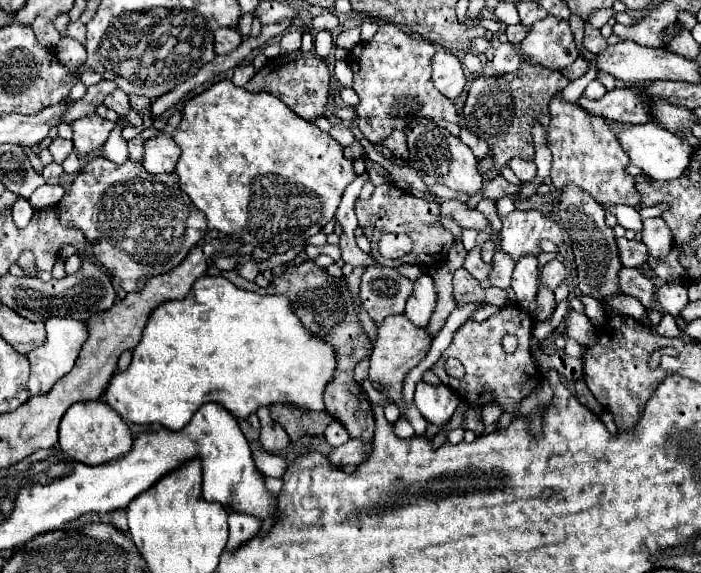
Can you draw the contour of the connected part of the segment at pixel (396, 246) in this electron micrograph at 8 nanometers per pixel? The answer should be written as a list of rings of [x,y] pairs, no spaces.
[[[385,234],[379,240],[379,252],[383,258],[389,258],[389,260],[397,260],[409,254],[412,248],[412,240],[405,234]]]

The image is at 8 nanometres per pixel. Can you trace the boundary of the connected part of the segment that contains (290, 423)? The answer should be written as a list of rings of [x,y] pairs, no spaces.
[[[277,404],[271,410],[275,422],[279,422],[291,440],[299,440],[303,436],[323,436],[325,428],[333,422],[333,416],[327,412],[297,412],[295,408]]]

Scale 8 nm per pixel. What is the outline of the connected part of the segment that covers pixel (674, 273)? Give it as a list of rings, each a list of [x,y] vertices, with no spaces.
[[[673,244],[671,252],[659,260],[659,258],[649,258],[649,266],[653,270],[653,274],[663,280],[663,282],[675,282],[675,280],[683,280],[685,278],[685,268],[681,266],[679,262],[679,256],[681,256],[681,248]]]

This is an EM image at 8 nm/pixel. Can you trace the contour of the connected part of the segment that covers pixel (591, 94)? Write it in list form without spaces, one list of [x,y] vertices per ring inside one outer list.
[[[593,80],[593,82],[585,88],[585,92],[583,92],[583,94],[585,94],[587,98],[591,98],[591,100],[597,100],[597,98],[601,98],[605,92],[607,92],[607,90],[605,90],[605,86],[603,86],[599,80]]]

